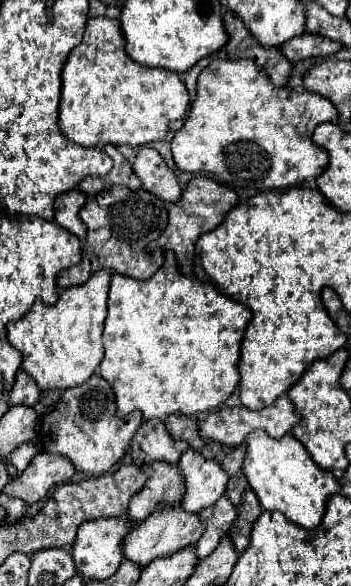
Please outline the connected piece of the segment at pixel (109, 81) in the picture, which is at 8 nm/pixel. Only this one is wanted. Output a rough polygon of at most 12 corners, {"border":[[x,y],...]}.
{"border":[[89,18],[61,72],[59,128],[101,148],[151,144],[185,116],[179,74]]}

